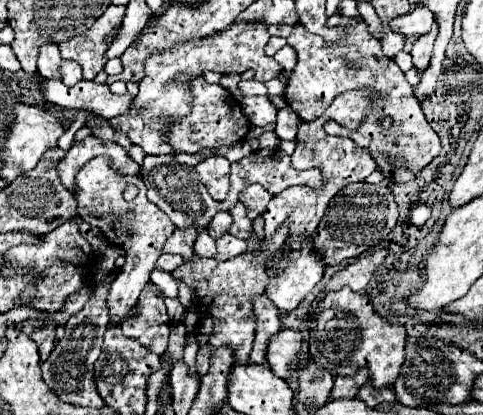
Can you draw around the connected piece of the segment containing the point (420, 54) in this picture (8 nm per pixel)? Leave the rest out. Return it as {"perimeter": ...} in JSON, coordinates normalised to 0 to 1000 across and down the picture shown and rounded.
{"perimeter":[[[899,58],[894,72],[878,87],[870,87],[857,111],[853,111],[853,140],[857,140],[857,164],[865,173],[878,173],[886,159],[890,159],[890,140],[894,140],[894,111],[899,111],[899,96],[907,87],[907,63]]]}

